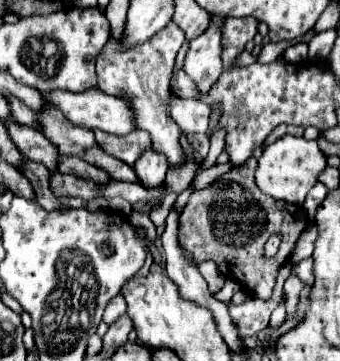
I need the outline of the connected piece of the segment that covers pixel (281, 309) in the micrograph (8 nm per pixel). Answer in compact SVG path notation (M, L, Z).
M283 294L282 302L280 303L279 307L277 307L273 311L271 315L270 324L269 324L271 327L277 328L281 326L282 323L285 321L286 318L285 300L286 296L285 294Z

